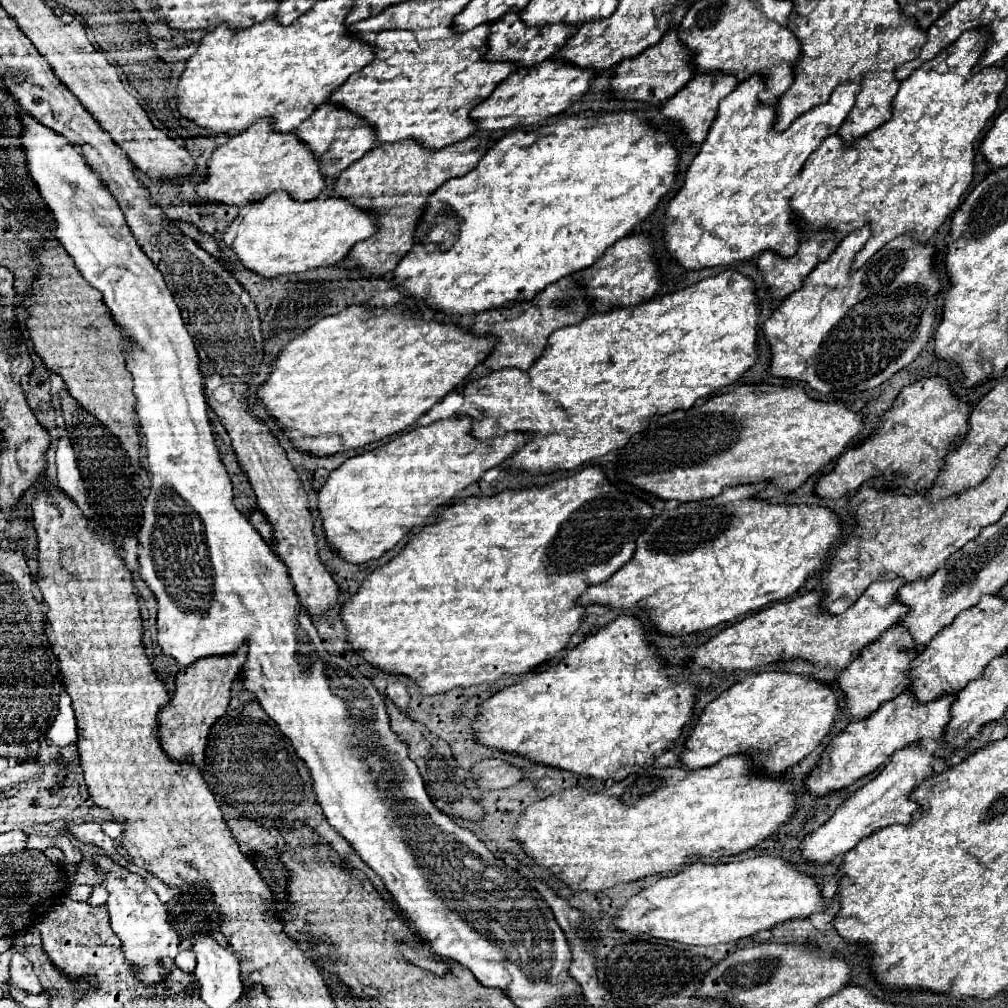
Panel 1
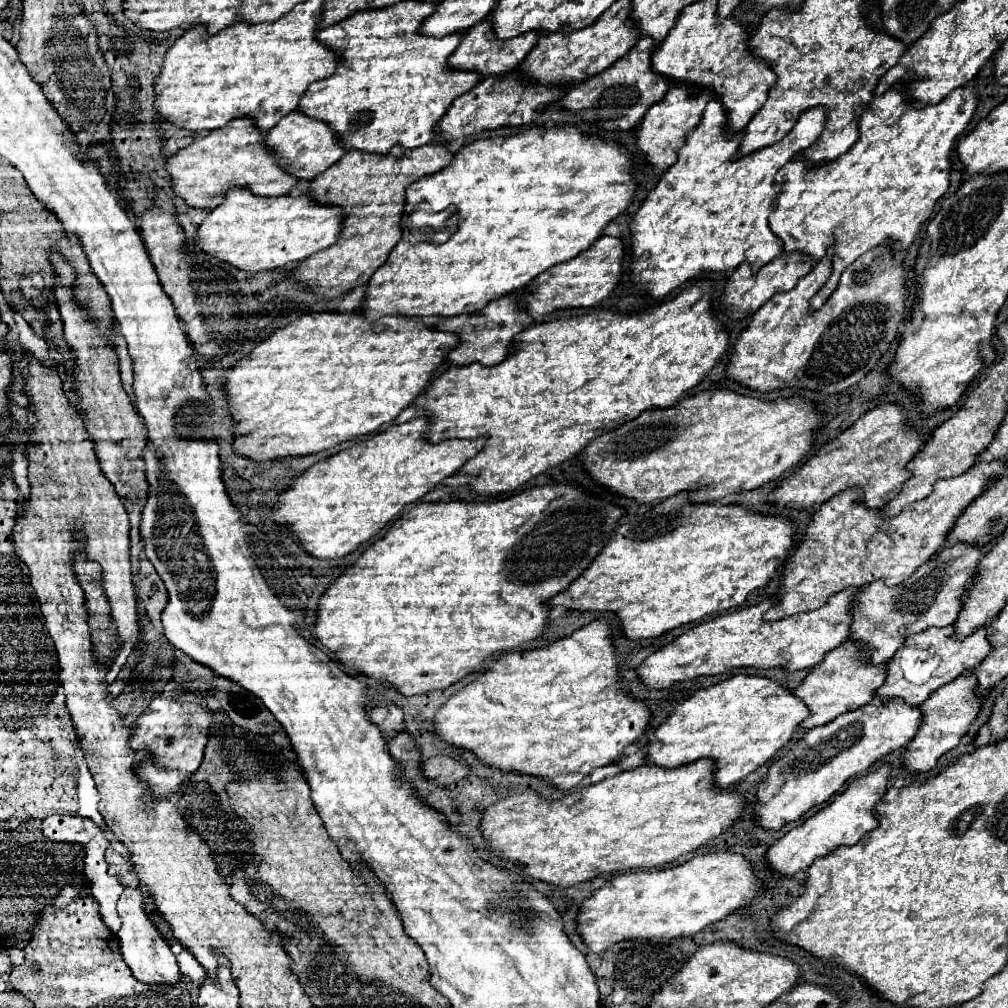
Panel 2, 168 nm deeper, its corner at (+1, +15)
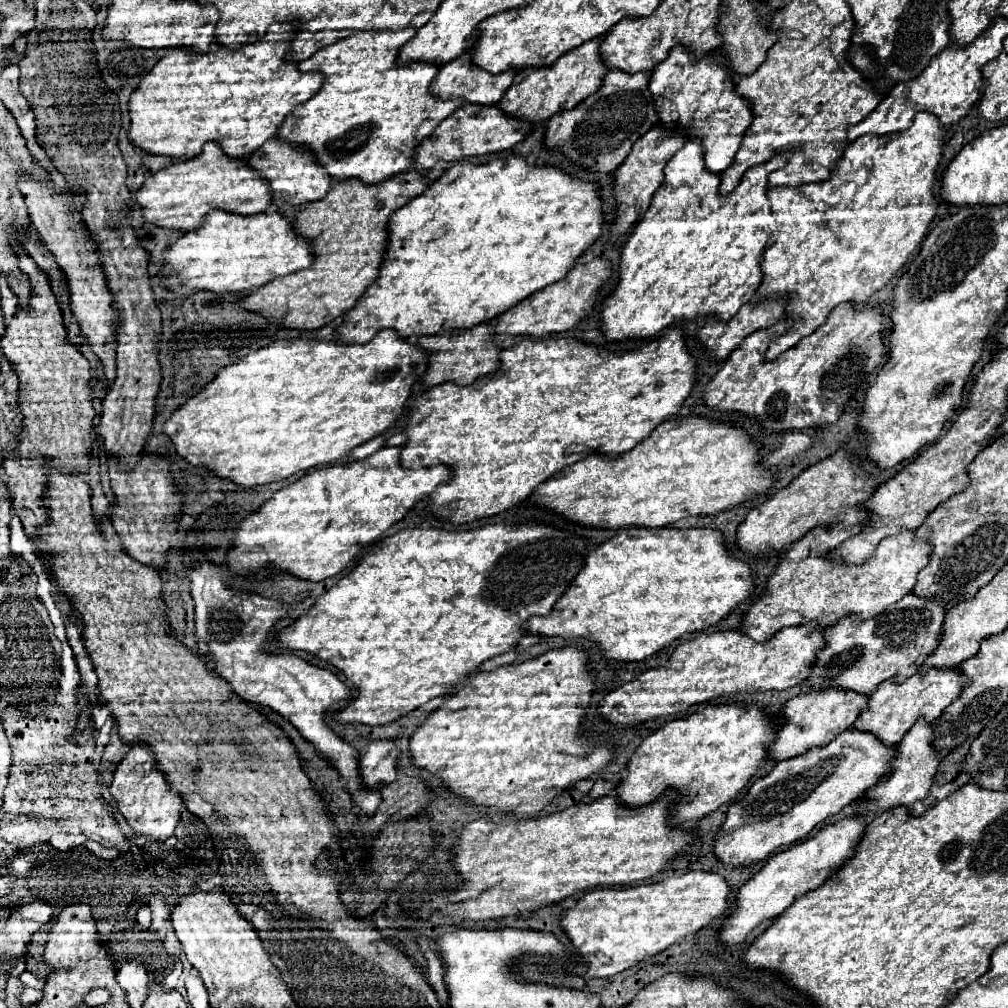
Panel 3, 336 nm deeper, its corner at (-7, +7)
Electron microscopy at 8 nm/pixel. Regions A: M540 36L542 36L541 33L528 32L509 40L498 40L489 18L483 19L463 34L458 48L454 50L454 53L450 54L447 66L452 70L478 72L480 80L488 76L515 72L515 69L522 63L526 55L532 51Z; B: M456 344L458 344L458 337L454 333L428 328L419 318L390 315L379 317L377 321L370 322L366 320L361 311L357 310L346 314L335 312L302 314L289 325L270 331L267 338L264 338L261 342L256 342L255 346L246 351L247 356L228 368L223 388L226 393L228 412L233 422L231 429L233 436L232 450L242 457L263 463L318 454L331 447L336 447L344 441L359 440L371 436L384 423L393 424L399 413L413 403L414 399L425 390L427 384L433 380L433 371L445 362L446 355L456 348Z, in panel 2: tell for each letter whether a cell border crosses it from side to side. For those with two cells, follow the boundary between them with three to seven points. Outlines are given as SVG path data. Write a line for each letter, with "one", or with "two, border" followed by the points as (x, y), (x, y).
A: one
B: one

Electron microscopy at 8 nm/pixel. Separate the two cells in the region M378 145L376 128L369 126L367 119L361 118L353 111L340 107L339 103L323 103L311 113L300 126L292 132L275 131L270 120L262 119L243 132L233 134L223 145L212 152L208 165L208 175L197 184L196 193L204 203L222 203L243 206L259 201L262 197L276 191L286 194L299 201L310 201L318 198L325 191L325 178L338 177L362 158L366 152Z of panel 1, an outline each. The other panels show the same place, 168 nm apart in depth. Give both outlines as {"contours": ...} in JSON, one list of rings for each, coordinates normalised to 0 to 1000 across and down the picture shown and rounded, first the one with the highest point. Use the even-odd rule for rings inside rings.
{"contours":[[[[320,102],[318,105],[309,112],[298,125],[293,129],[294,136],[313,158],[317,160],[317,170],[323,177],[335,176],[337,171],[343,169],[359,157],[363,151],[368,150],[370,146],[375,144],[373,138],[373,127],[366,125],[364,118],[358,117],[350,110],[345,110],[342,106],[337,106],[336,102]]],[[[260,118],[241,131],[231,133],[221,144],[210,151],[206,164],[206,174],[195,183],[194,191],[202,201],[220,201],[241,204],[245,201],[257,199],[260,195],[274,189],[284,192],[297,199],[308,199],[315,196],[322,189],[323,175],[317,170],[317,160],[294,136],[294,131],[273,130],[268,119]]]]}

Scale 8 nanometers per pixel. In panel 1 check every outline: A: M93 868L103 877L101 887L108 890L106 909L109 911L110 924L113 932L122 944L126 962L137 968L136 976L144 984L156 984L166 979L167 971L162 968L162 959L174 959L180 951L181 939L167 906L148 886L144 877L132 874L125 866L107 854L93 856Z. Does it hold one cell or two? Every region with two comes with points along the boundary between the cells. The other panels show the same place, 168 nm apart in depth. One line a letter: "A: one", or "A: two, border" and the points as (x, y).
A: one

